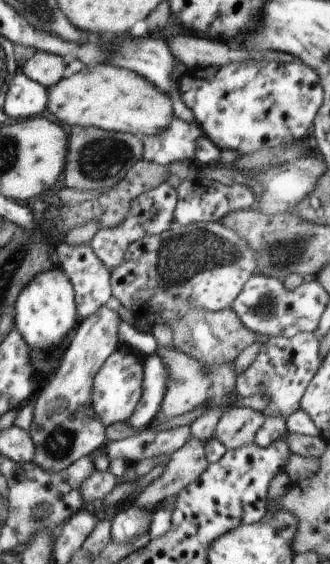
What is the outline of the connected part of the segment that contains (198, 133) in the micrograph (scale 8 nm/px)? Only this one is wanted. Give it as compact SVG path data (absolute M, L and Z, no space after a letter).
M174 116L168 131L153 136L143 136L143 159L169 165L172 161L193 161L196 156L196 141L205 135L198 123L186 123Z

